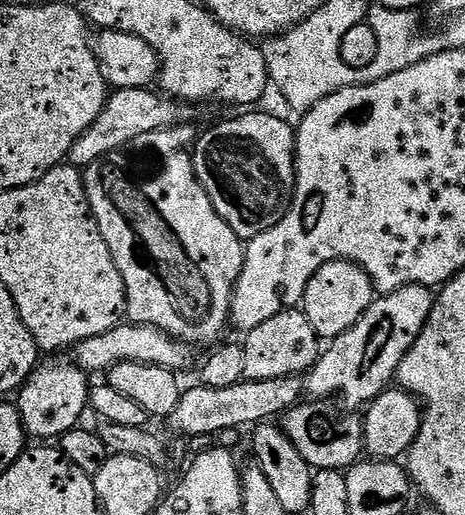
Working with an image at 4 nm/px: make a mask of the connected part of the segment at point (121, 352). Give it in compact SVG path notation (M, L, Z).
M126 321L108 333L86 338L84 342L77 344L74 359L81 369L92 375L98 371L108 371L118 363L147 363L153 367L163 367L175 373L182 373L190 359L190 351L191 348L187 344L181 343L179 339L172 338L160 329Z

